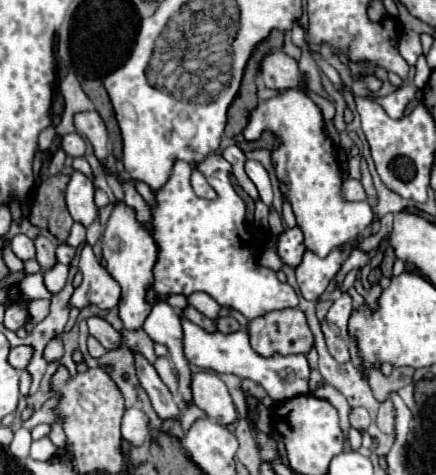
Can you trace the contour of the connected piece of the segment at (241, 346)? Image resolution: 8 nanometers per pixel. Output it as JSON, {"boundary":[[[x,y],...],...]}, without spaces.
{"boundary":[[[181,318],[181,328],[183,328],[183,352],[189,364],[195,364],[205,370],[215,370],[215,372],[229,372],[235,374],[243,380],[255,380],[271,400],[281,404],[283,400],[291,400],[301,394],[309,394],[309,364],[303,354],[293,354],[293,356],[271,356],[263,358],[253,348],[249,346],[249,336],[245,330],[237,330],[231,334],[223,334],[219,330],[215,332],[203,332],[197,324],[191,324],[187,318]]]}

